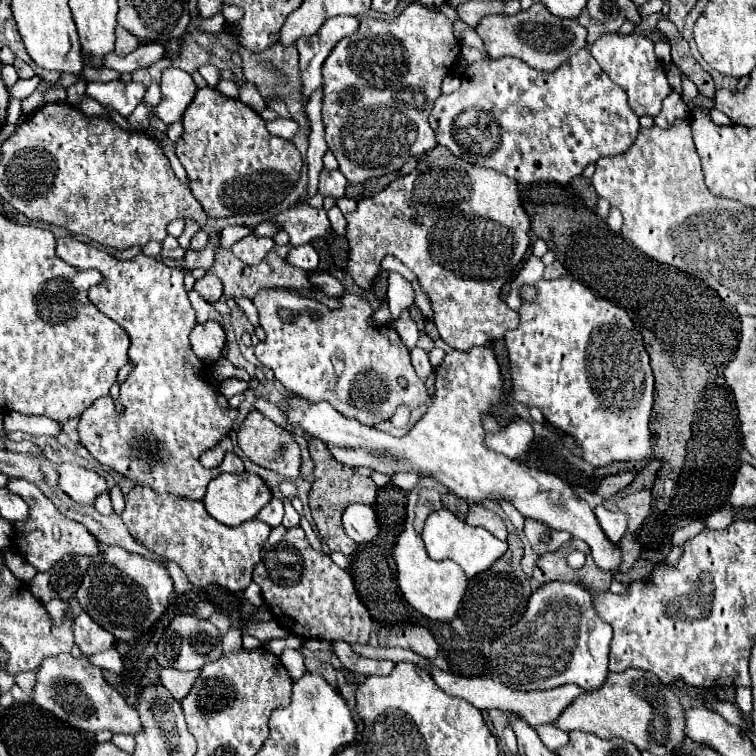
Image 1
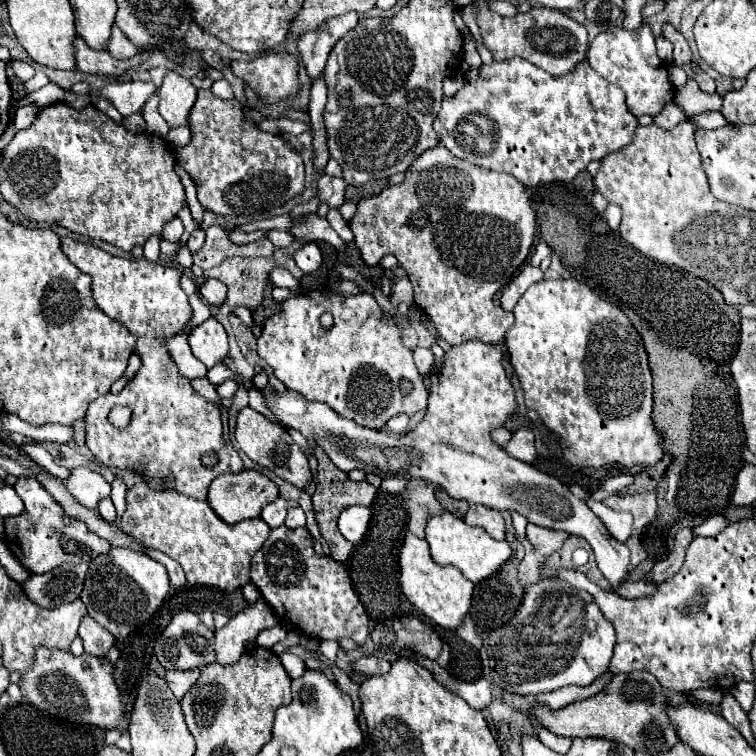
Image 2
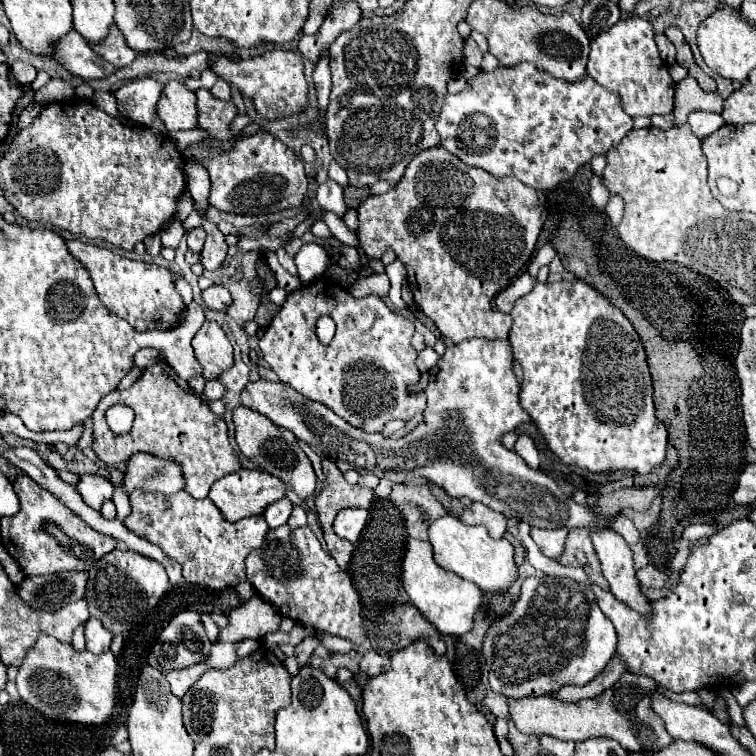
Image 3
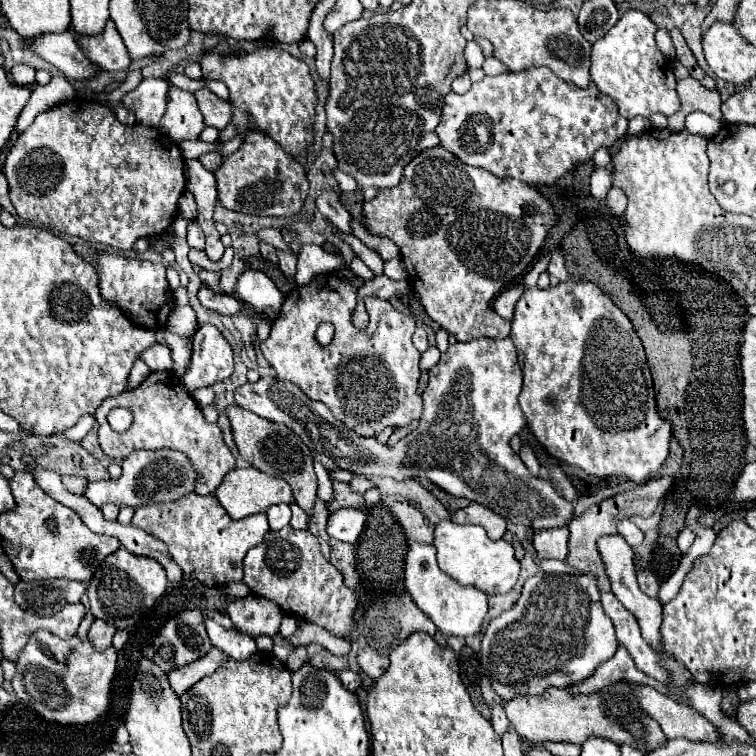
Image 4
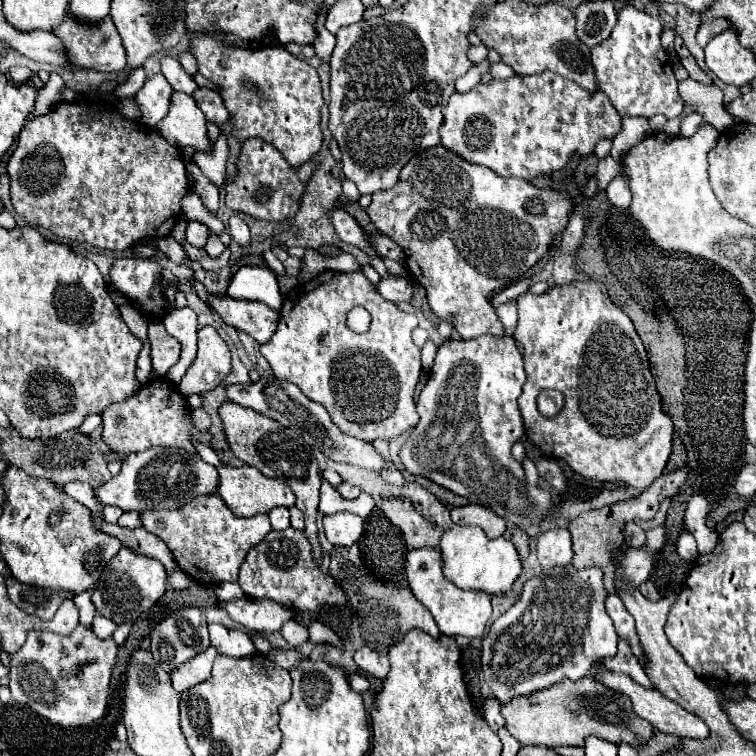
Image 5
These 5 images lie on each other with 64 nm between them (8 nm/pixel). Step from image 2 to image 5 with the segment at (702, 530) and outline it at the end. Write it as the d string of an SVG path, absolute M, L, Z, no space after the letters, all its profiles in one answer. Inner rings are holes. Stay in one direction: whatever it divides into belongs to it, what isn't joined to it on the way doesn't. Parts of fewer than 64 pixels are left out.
M684 532L684 534L678 538L676 550L678 550L678 554L680 554L684 560L692 562L692 560L698 558L698 552L694 552L692 548L694 548L694 536L692 536L690 532Z

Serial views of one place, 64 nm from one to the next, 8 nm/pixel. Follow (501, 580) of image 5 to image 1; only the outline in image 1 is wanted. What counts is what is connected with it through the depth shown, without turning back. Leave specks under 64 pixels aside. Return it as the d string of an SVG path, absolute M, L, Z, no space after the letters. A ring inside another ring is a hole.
M442 508L442 510L436 510L432 512L428 518L426 518L426 524L424 524L424 530L422 530L422 540L426 544L426 552L432 560L454 560L468 578L488 570L492 566L494 560L498 560L508 544L498 540L496 536L492 536L488 530L484 528L474 528L462 520L458 520L450 510Z

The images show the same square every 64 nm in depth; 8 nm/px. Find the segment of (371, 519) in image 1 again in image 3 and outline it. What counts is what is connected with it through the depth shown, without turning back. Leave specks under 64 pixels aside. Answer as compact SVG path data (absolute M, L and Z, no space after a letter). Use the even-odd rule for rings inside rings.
M350 508L350 510L344 510L336 516L334 520L334 532L340 536L340 538L346 538L350 542L356 542L364 524L368 520L368 512L362 510L362 508Z

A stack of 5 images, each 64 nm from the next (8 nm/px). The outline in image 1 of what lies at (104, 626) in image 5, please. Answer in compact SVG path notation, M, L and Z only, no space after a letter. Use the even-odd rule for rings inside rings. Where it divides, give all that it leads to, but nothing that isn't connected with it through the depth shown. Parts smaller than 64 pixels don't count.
M80 612L72 620L72 632L76 638L76 646L82 650L84 656L104 652L104 650L112 648L116 642L114 636L110 632L106 632L104 628L100 628L86 612Z

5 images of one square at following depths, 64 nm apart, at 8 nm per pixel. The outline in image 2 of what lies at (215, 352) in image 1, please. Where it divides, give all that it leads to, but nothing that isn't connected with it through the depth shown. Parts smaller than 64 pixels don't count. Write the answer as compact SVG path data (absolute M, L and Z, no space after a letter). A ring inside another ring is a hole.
M216 318L206 320L198 328L194 328L188 336L188 344L194 356L206 366L212 368L218 362L224 362L228 356L228 338L226 330Z

